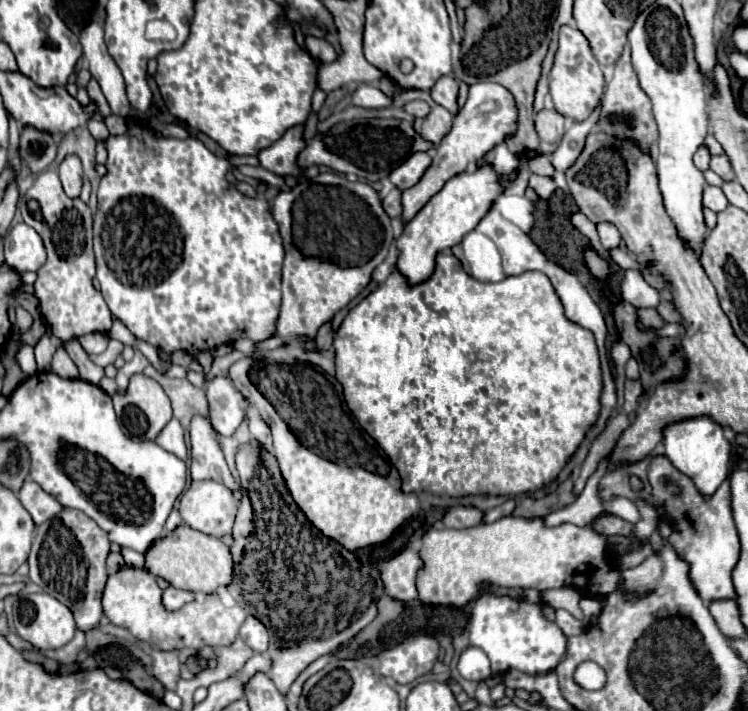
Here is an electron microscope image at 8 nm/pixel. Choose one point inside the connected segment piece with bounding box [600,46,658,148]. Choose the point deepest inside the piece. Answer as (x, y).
(626, 112)

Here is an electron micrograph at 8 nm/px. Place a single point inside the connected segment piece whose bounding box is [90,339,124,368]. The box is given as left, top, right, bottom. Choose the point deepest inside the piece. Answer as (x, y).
(115, 347)

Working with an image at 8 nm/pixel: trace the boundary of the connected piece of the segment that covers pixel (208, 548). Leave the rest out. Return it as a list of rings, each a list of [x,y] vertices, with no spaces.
[[[180,524],[176,530],[168,532],[164,538],[158,538],[156,542],[152,542],[152,546],[144,554],[144,558],[146,558],[144,568],[152,576],[160,576],[166,582],[170,582],[174,588],[212,594],[212,592],[216,592],[218,586],[230,584],[232,558],[230,558],[228,550],[230,548],[224,542],[220,542],[218,538]]]

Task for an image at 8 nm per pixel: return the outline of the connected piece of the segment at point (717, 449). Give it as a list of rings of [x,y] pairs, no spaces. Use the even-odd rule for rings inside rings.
[[[696,416],[686,418],[680,422],[672,422],[662,430],[662,446],[664,454],[670,458],[670,462],[686,476],[694,480],[698,490],[706,496],[714,494],[716,488],[726,480],[728,466],[730,466],[730,452],[732,444],[724,436],[724,428],[718,422],[712,422],[708,416]]]

